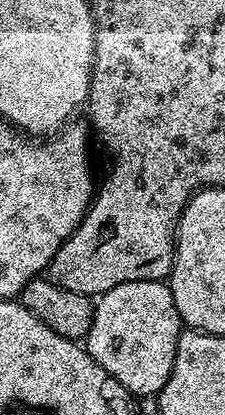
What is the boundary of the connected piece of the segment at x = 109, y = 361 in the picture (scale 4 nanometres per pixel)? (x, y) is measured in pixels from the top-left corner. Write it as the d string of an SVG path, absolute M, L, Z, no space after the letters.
M165 280L123 282L107 290L102 296L96 297L93 321L87 335L87 347L91 358L95 358L95 362L99 362L99 366L103 366L103 370L107 370L107 374L111 374L111 378L119 381L134 397L153 398L163 390L171 374L182 331L179 310L175 310L175 298Z

